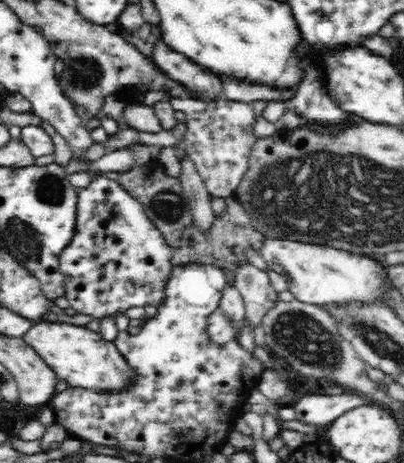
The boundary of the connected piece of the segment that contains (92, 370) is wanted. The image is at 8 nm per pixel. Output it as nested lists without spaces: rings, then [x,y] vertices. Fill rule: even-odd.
[[[37,319],[29,324],[21,338],[49,366],[56,379],[65,379],[69,386],[94,390],[120,388],[130,374],[113,342],[85,326]]]

